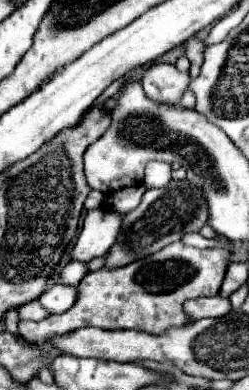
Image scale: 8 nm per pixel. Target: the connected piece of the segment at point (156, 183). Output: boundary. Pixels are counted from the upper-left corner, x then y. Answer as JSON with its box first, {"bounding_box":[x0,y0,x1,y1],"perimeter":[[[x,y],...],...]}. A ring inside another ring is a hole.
{"bounding_box":[145,162,171,188],"perimeter":[[[149,162],[145,168],[145,188],[165,188],[171,182],[171,166],[165,162]]]}

